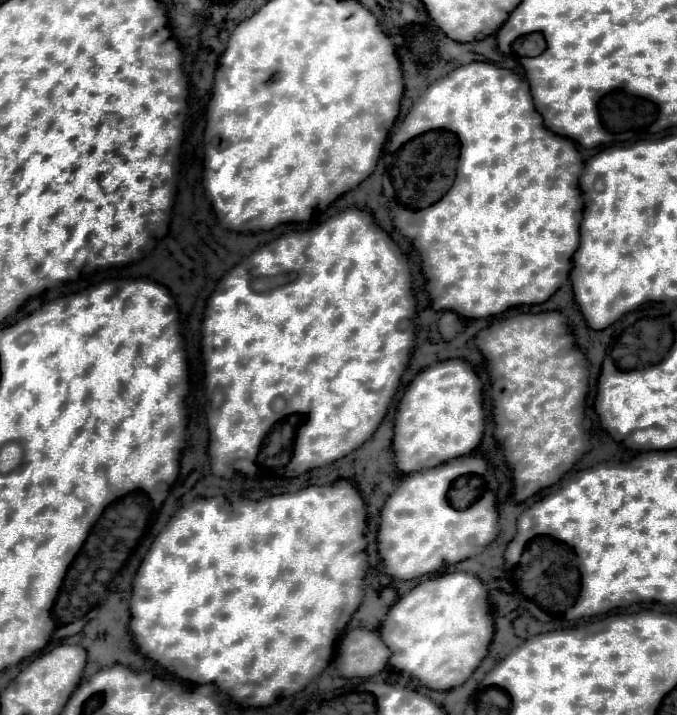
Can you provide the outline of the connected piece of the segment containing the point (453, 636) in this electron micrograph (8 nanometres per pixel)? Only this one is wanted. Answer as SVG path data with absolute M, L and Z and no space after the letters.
M460 571L418 583L410 593L406 593L400 601L390 607L380 627L380 637L384 639L384 645L392 651L392 659L388 661L388 665L396 671L408 673L412 679L420 681L424 687L434 691L448 691L460 687L486 657L492 635L494 621L488 611L486 591L476 575Z

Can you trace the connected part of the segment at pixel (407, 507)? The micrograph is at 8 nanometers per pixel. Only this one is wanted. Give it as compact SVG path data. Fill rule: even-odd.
M470 457L452 459L440 467L408 475L386 499L380 511L378 555L390 577L412 581L422 575L436 573L442 567L468 559L476 547L484 547L496 539L498 511L492 485L488 485L488 489L484 489L486 493L482 491L482 495L466 509L454 509L448 503L446 493L460 475L472 475Z

